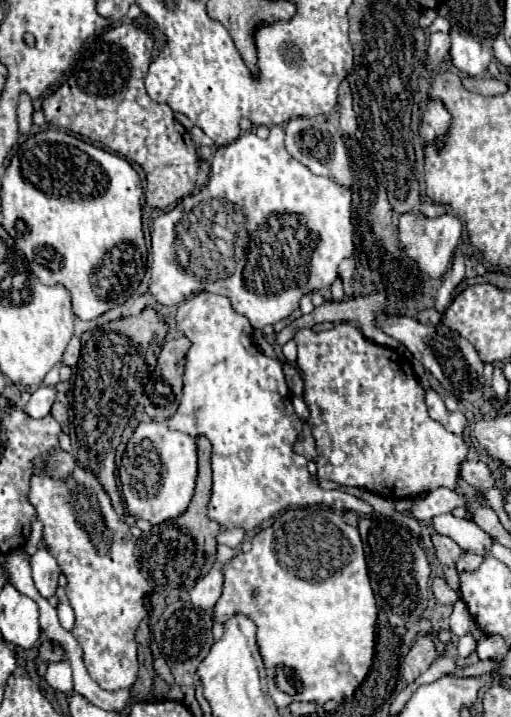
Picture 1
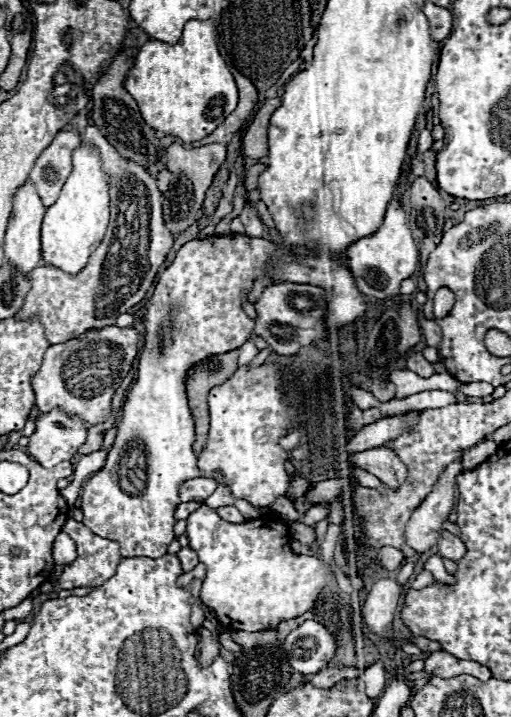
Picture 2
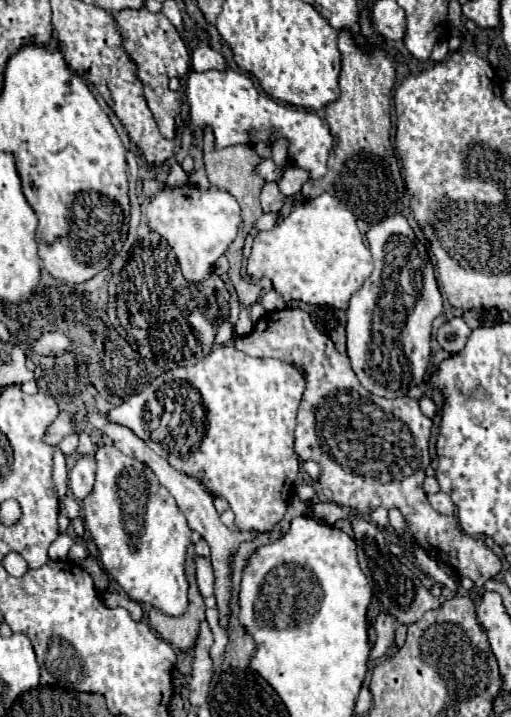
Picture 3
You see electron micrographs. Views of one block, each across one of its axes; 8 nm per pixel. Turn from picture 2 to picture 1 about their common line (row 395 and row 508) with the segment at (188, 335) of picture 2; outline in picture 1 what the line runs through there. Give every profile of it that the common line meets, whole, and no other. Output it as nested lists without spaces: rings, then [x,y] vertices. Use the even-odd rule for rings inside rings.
[[[142,422],[128,440],[122,456],[120,480],[126,508],[132,516],[144,518],[150,524],[180,516],[192,500],[196,482],[196,440],[190,434],[172,430],[166,422]]]

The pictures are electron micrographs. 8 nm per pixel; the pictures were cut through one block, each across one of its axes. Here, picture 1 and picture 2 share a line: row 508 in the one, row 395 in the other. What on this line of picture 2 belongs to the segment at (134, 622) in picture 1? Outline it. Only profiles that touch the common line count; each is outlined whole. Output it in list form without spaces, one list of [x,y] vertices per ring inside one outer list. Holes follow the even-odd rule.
[[[106,326],[90,330],[64,344],[54,344],[46,350],[40,372],[32,378],[36,404],[40,412],[62,408],[70,416],[80,416],[88,424],[100,424],[110,416],[112,396],[126,378],[136,352],[140,334],[134,328]]]

